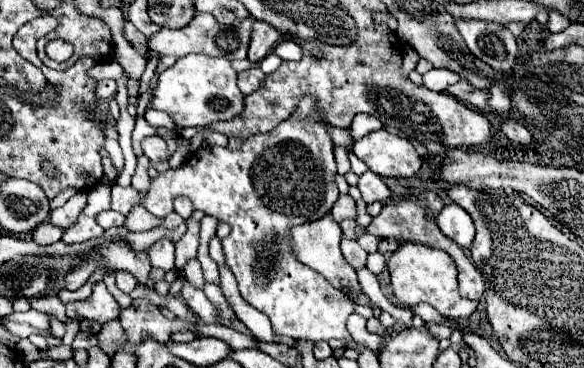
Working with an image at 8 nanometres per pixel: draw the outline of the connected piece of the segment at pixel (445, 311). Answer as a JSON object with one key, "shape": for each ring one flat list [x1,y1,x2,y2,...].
{"shape":[[402,243,388,259,388,271,390,271,394,295,404,307,414,307,416,303,424,301,430,303,442,317,454,321,470,317,478,307,478,301,468,301,460,297,456,263,446,251,432,249,428,245,418,245,418,243]]}

